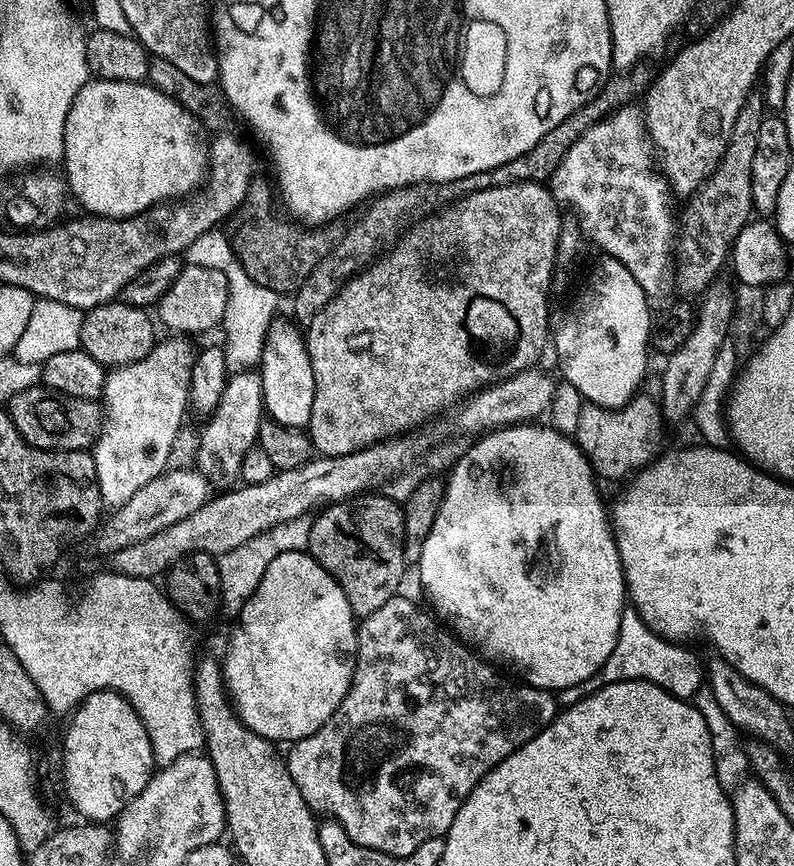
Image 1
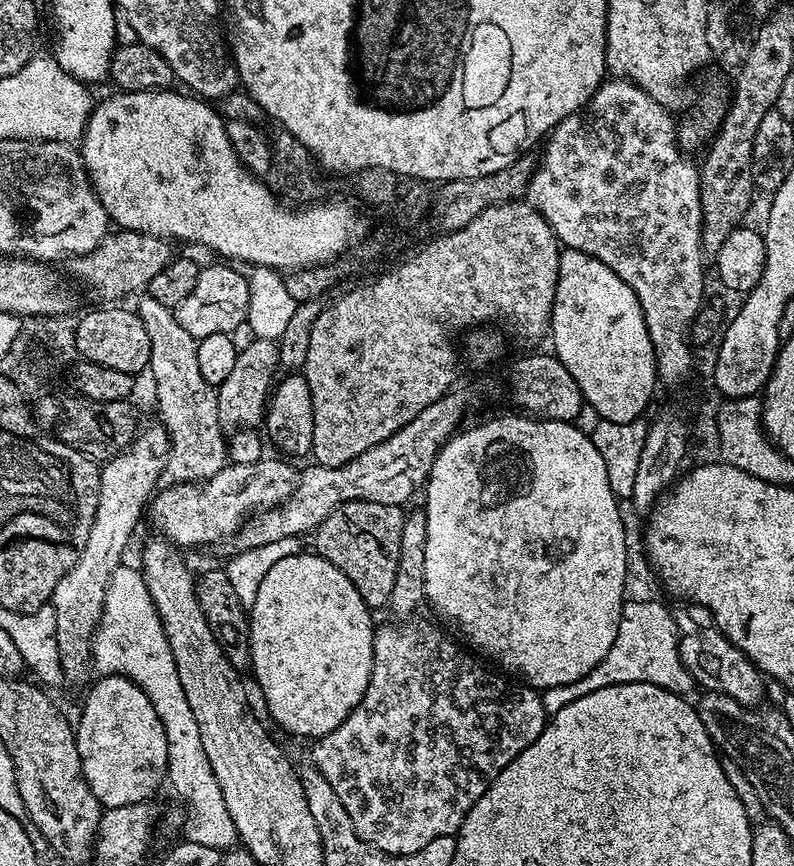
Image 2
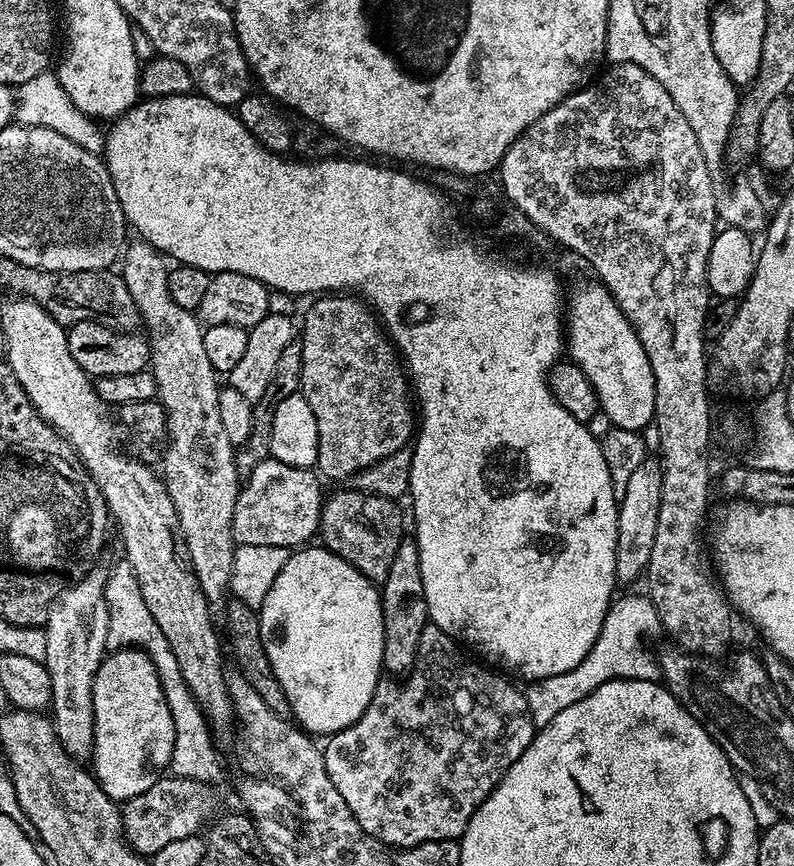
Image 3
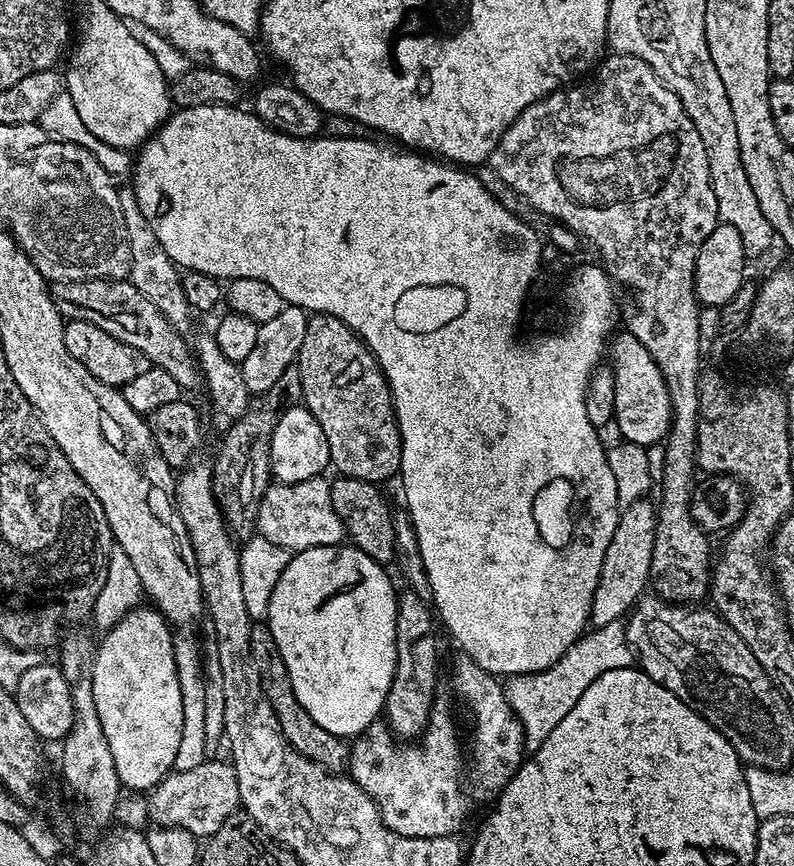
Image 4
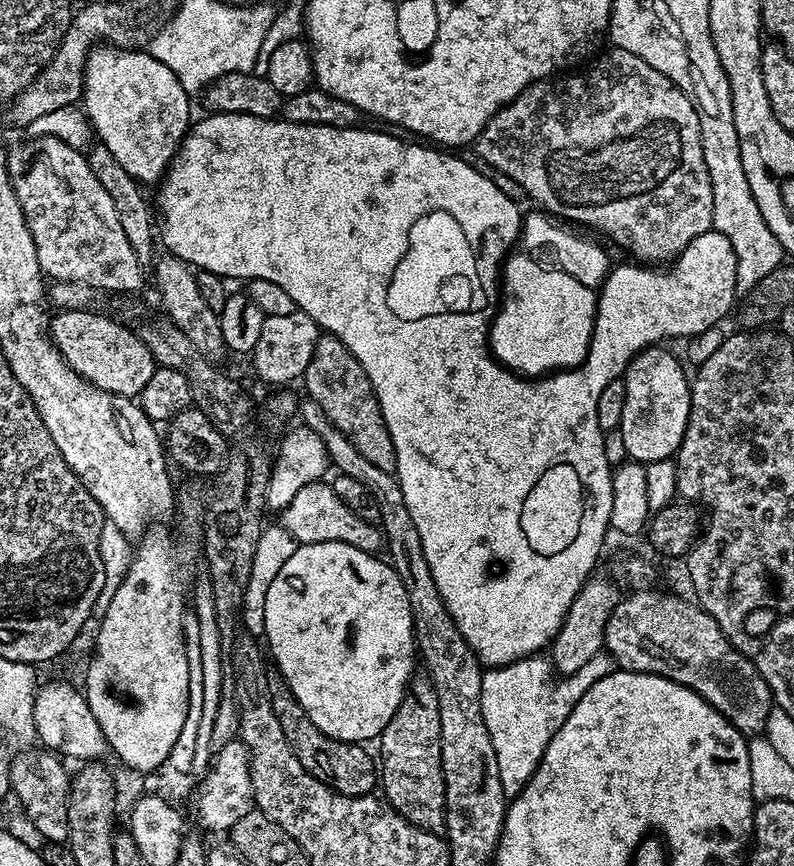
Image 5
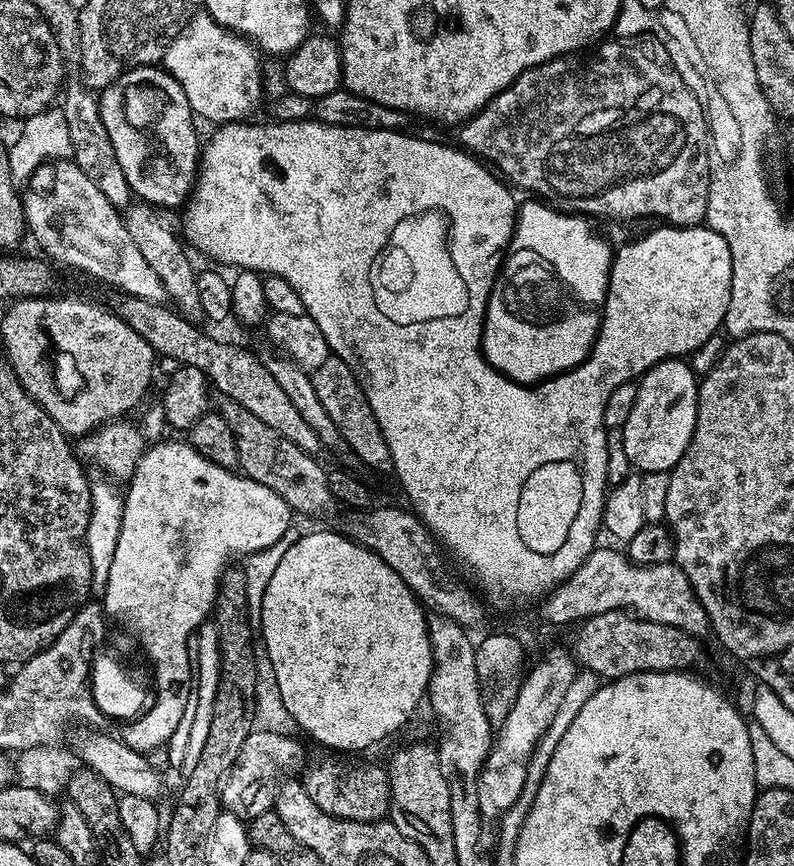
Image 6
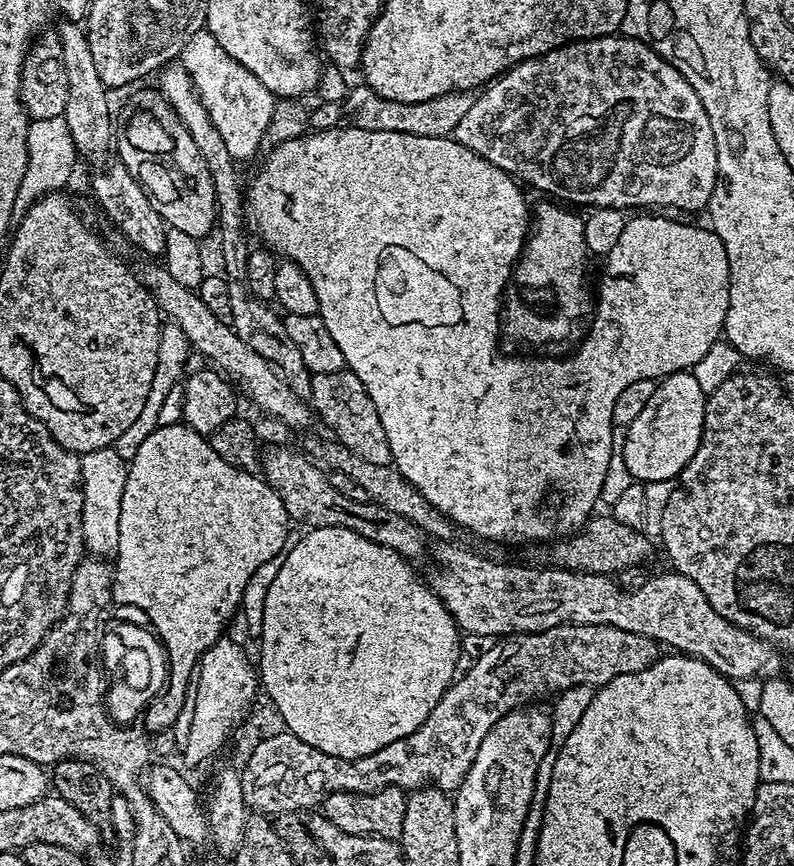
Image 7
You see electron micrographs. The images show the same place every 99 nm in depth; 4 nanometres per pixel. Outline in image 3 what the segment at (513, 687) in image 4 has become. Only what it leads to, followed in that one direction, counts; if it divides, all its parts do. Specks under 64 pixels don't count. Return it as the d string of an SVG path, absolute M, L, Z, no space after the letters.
M647 595L613 599L590 654L586 654L586 658L582 658L582 662L578 662L574 670L566 670L566 674L554 674L554 678L534 680L527 685L528 709L533 725L537 729L545 728L547 724L554 722L555 716L566 710L566 706L574 706L574 702L586 698L586 694L606 682L648 676L657 657L651 651L640 652L640 644L636 644L636 632L644 632L644 628L652 628L652 624L660 624L660 619Z

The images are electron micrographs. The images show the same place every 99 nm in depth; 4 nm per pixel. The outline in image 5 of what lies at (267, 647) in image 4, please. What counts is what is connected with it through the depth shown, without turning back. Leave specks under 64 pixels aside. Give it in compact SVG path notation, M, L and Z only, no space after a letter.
M279 674L269 675L268 693L270 702L274 706L274 718L278 718L278 726L282 726L282 734L286 734L286 742L290 742L290 750L302 762L302 766L318 782L322 782L328 788L334 789L343 796L367 796L373 791L372 788L378 784L378 764L367 752L365 745L350 740L339 740L330 738L302 710L302 706L294 698L294 694L288 688L288 683Z

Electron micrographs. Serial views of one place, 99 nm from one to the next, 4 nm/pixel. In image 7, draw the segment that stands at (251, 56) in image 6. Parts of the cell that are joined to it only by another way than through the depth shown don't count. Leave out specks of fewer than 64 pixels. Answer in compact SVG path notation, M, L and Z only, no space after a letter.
M201 30L186 42L183 52L178 57L179 63L184 65L186 74L194 82L194 90L206 108L206 114L210 114L210 122L218 126L218 134L226 142L226 150L230 150L233 160L243 162L248 160L256 151L261 151L263 135L270 125L271 114L277 97L273 96L246 66L242 66L206 30Z

